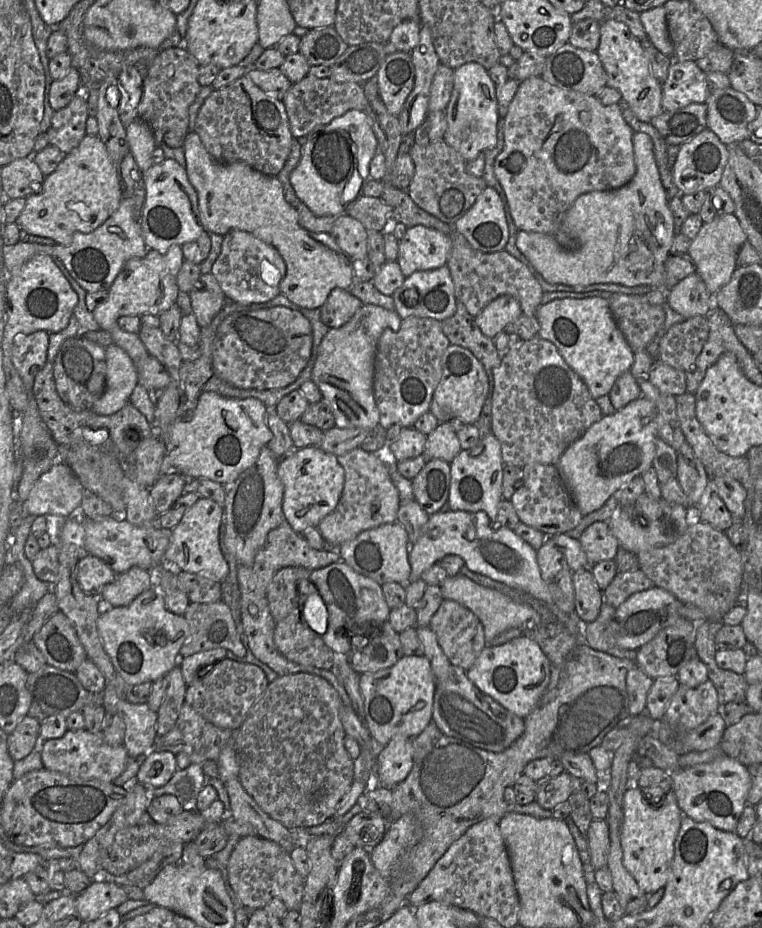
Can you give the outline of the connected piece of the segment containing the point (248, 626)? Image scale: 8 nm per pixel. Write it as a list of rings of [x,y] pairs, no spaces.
[[[284,519],[278,527],[269,531],[266,542],[257,552],[254,562],[249,566],[243,564],[238,565],[237,579],[240,589],[241,620],[248,645],[255,657],[268,665],[279,676],[306,672],[326,679],[336,689],[342,703],[346,706],[352,706],[352,700],[334,670],[326,670],[292,662],[278,650],[274,642],[276,621],[270,612],[267,598],[267,588],[273,576],[281,568],[302,566],[309,570],[315,570],[339,561],[341,561],[339,547],[338,551],[312,548],[304,537],[294,531],[288,521]]]

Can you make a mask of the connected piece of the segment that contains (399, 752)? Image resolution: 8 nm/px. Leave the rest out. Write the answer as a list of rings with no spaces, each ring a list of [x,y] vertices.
[[[397,735],[377,755],[375,775],[379,785],[392,789],[407,778],[413,767],[413,738]]]

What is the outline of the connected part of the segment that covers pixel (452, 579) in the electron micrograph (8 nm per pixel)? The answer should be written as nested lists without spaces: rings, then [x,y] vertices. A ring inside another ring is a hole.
[[[461,573],[449,576],[440,585],[444,599],[452,599],[469,608],[481,621],[485,632],[486,646],[501,632],[510,629],[525,629],[534,627],[539,622],[539,614],[528,604],[520,604],[503,593],[477,584]]]

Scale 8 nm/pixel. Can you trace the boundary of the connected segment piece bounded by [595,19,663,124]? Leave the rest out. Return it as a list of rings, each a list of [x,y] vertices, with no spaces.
[[[615,19],[603,21],[600,24],[600,41],[595,52],[607,73],[606,85],[620,92],[622,99],[640,121],[651,124],[651,120],[663,111],[662,84],[653,76],[645,51],[628,26]]]

